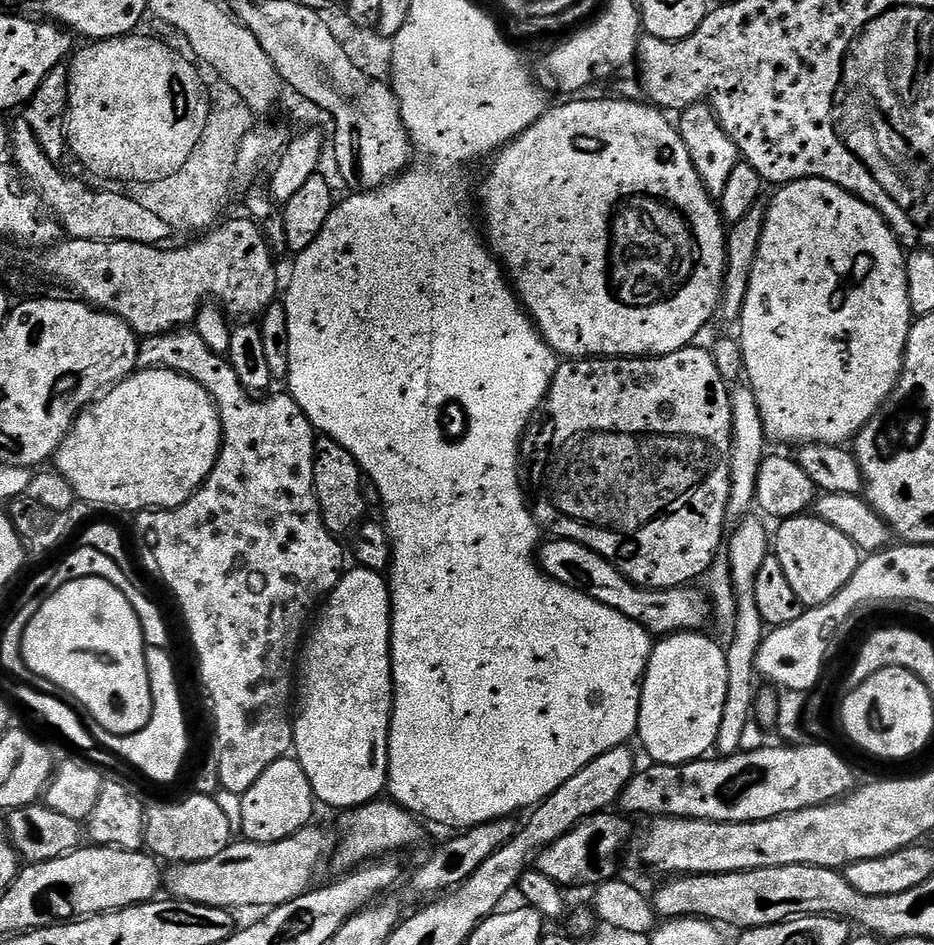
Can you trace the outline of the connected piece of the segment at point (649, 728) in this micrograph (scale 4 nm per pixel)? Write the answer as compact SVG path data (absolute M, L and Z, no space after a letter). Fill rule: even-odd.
M703 631L673 632L655 641L640 695L638 729L638 740L644 743L649 756L647 759L653 764L688 764L692 760L707 757L715 749L718 726L722 722L722 709L726 706L728 653L704 635L708 634Z

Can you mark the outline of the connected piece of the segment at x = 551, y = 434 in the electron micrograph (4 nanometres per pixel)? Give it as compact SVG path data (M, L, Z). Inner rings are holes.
M689 346L679 348L676 352L671 352L665 356L653 357L585 357L585 358L568 358L563 362L557 363L556 372L552 375L552 385L548 391L548 396L544 399L542 405L542 416L548 421L544 424L544 429L537 434L536 440L531 438L525 439L522 444L522 460L525 465L532 464L532 469L527 469L526 480L532 483L532 488L536 491L536 504L531 505L532 515L536 518L536 523L540 525L545 533L551 534L556 538L573 540L579 544L585 544L590 550L602 554L613 566L621 572L632 584L639 588L682 588L696 582L696 579L703 577L713 564L717 563L718 556L716 551L721 551L722 545L726 540L726 528L724 532L724 520L729 519L728 499L730 498L730 450L732 449L732 394L730 384L723 380L718 368L715 366L714 358L707 347L696 348Z

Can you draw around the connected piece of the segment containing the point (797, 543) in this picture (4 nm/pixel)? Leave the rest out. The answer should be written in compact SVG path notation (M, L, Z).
M815 514L792 516L788 520L779 521L778 527L780 529L774 532L774 554L778 562L782 562L782 571L786 573L794 594L798 594L800 601L810 608L830 602L830 598L834 598L834 594L838 594L838 590L850 582L854 570L858 570L862 559L860 549L854 546L854 542L850 542L850 538L846 538L846 534L834 530L834 526L822 522Z

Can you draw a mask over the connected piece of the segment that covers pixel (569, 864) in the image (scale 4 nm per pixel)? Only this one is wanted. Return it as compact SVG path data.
M611 811L599 812L596 816L588 816L584 820L580 820L566 834L562 834L562 838L558 838L558 842L554 842L550 846L546 846L537 856L534 868L550 878L564 890L569 888L584 888L587 884L591 886L599 886L606 880L611 880L617 875L616 867L621 867L622 853L625 851L626 845L630 840L630 831L628 832L629 821L623 815L615 814L612 816Z

